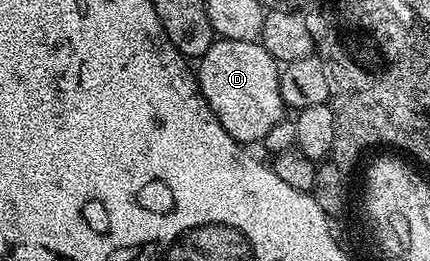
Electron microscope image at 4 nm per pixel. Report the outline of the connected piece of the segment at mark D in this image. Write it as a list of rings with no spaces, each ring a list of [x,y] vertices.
[[[217,39],[206,50],[204,56],[199,57],[198,79],[200,82],[200,94],[206,98],[210,110],[222,122],[226,134],[245,146],[263,141],[264,136],[273,126],[278,126],[280,120],[285,119],[286,105],[282,102],[280,93],[280,68],[278,62],[264,48],[263,44],[251,40],[250,42],[234,42],[233,40]]]

